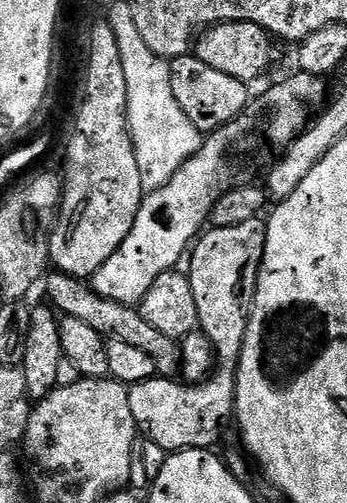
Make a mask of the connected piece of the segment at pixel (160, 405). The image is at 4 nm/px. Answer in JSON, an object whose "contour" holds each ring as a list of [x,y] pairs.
{"contour":[[[257,217],[233,228],[211,228],[200,233],[190,251],[189,277],[193,284],[193,296],[197,299],[199,330],[215,346],[217,369],[208,381],[198,384],[184,384],[175,378],[156,376],[130,387],[129,408],[133,408],[138,433],[153,440],[153,444],[161,444],[163,450],[174,452],[214,447],[223,425],[232,421],[235,379],[251,319],[251,306],[255,302],[266,239],[267,223],[262,217]]]}

